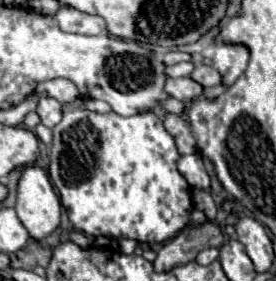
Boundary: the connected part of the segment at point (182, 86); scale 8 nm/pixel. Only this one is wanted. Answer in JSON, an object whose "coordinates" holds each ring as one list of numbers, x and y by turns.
{"coordinates":[[167,78,163,90,181,102,189,102,195,96,199,96,203,88,199,84,195,84,191,78]]}

